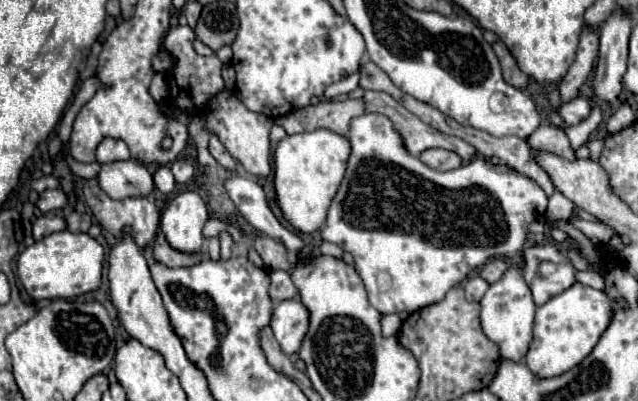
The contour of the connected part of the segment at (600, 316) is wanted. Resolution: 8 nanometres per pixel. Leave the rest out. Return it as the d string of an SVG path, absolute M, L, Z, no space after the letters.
M573 283L569 289L551 297L545 305L537 307L533 327L535 337L529 347L529 353L525 355L525 365L539 378L549 379L567 373L591 353L601 333L609 325L609 319L611 319L611 303L607 295L593 287Z

